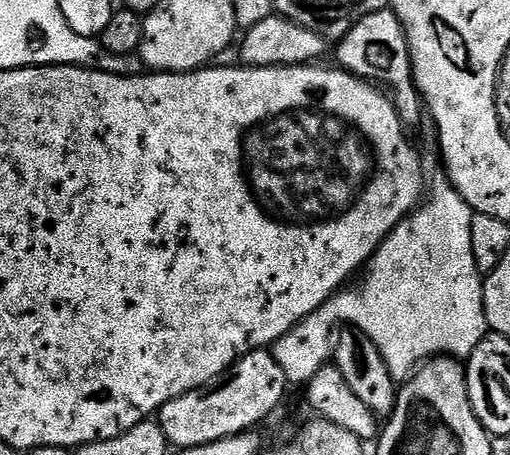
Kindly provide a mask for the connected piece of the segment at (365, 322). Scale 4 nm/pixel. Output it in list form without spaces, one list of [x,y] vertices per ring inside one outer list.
[[[424,152],[421,167],[425,200],[379,244],[378,251],[366,266],[367,278],[363,286],[336,293],[270,346],[269,351],[273,359],[277,359],[277,367],[285,371],[285,379],[292,386],[306,386],[307,381],[313,379],[313,375],[317,375],[317,371],[321,371],[321,367],[332,360],[333,334],[340,326],[350,327],[371,341],[373,347],[377,347],[381,359],[385,359],[392,378],[399,383],[406,381],[418,366],[433,357],[470,357],[477,343],[481,343],[481,339],[489,332],[483,306],[484,278],[477,267],[477,259],[473,259],[473,211],[447,178],[447,170],[438,152]]]

